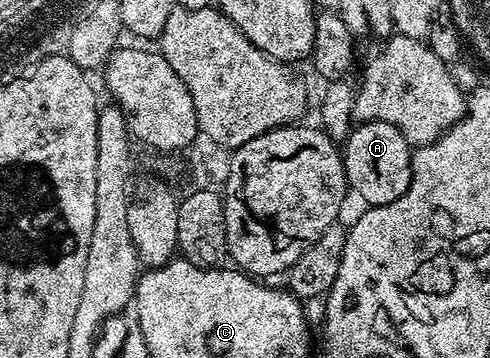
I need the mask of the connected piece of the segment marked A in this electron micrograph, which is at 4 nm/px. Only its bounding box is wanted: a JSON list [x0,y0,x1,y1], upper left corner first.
[343,121,413,206]

